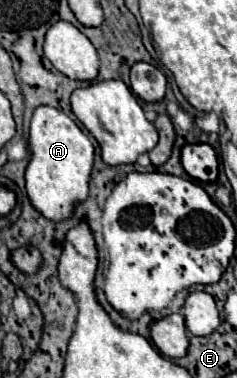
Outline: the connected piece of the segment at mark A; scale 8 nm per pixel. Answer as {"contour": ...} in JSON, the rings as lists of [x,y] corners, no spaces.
{"contour":[[[38,106],[30,122],[30,162],[26,168],[26,192],[32,206],[48,220],[60,222],[70,216],[76,202],[88,196],[94,146],[78,124],[52,106]]]}

